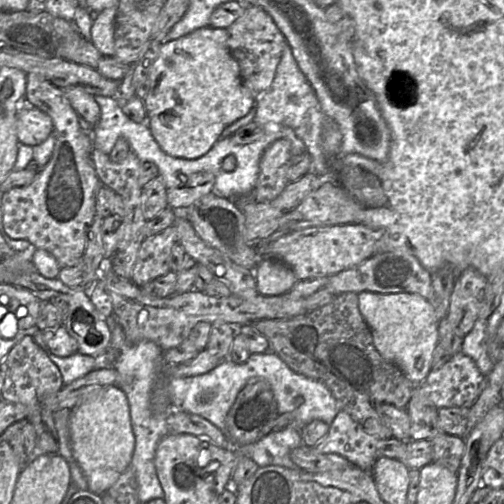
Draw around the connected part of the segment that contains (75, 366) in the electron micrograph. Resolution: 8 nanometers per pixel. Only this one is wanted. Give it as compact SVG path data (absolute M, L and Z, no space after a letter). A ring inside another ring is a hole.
M36 329L31 336L59 368L64 385L72 383L95 369L112 367L107 364L106 353L99 357L92 357L77 351L68 357L58 357L50 351L43 341L42 331Z

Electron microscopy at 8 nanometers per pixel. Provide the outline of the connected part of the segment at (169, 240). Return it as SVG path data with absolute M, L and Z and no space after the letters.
M174 225L145 238L138 250L131 281L138 287L170 272L170 254L178 234Z

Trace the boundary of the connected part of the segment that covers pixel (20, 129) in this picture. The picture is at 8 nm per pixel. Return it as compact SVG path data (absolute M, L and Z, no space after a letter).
M26 103L20 105L16 117L16 134L20 144L31 147L44 142L54 131L51 117Z

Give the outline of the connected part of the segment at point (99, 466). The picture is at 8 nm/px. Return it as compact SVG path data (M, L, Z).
M109 386L96 397L88 397L79 405L76 405L69 419L69 433L73 457L86 477L87 490L97 495L106 493L130 466L135 449L135 436L132 430L126 394L119 387Z

